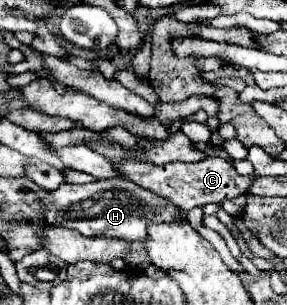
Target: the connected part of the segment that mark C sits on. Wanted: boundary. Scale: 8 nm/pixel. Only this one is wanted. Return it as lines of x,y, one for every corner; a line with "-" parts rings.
112,157
110,159
114,171
118,171
124,179
160,195
170,199
174,205
182,207
184,211
190,211
194,207
204,207
206,203
222,203
226,199
234,199
238,195
248,195
250,185
254,183
256,175
246,175
240,177
236,173
236,169
232,167
230,161
222,159
222,157
206,157
202,161
196,163
168,163
164,167
146,163
146,161
138,161
138,159
120,159
120,157

